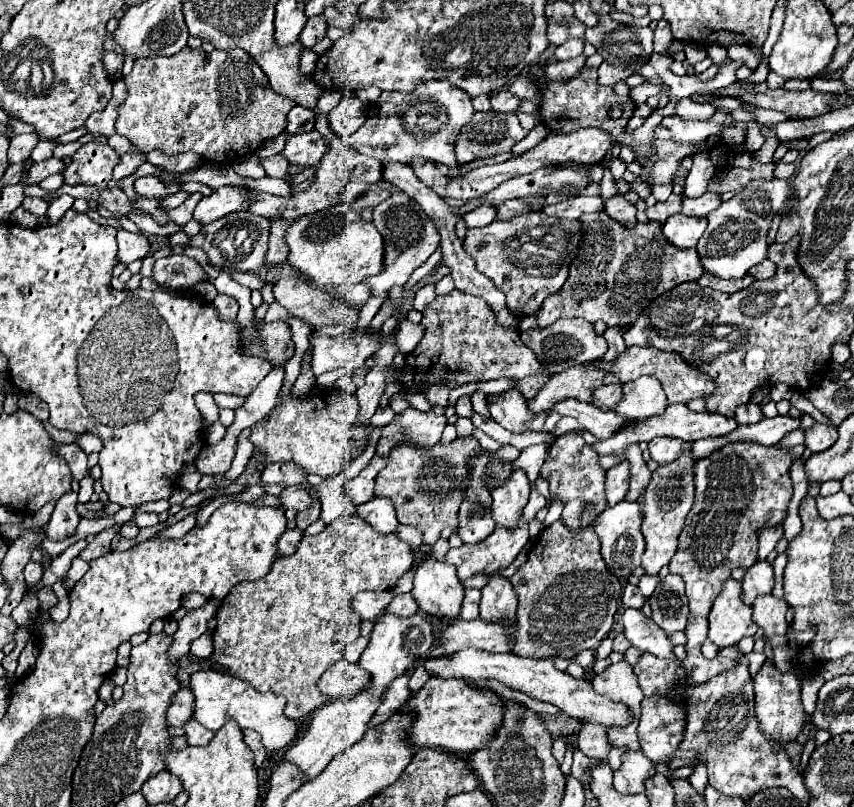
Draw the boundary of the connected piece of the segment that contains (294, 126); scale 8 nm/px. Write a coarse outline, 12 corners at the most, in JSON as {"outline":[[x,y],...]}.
{"outline":[[295,105],[287,115],[289,135],[315,127],[315,113]]}

